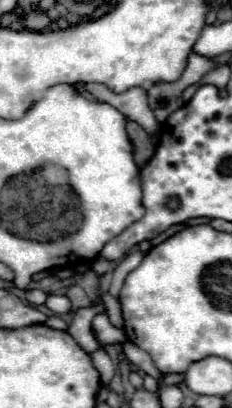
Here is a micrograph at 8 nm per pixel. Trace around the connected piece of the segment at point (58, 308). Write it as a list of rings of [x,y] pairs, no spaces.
[[[48,295],[46,307],[48,307],[52,313],[62,315],[62,313],[68,313],[68,311],[70,311],[70,299],[68,299],[66,295]]]

